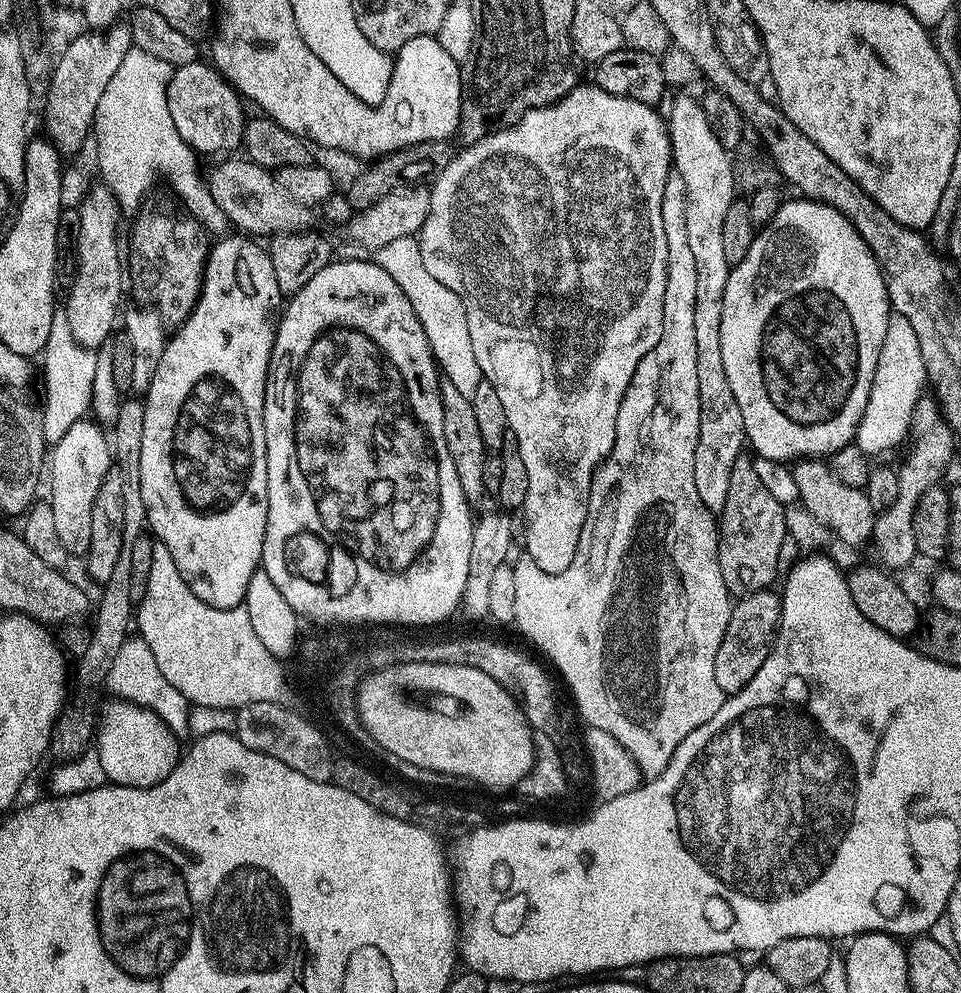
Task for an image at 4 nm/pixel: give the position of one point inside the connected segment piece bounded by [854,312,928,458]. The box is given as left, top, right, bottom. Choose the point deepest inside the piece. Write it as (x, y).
(899, 379)

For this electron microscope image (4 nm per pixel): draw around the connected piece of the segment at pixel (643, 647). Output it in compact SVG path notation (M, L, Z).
M686 214L678 216L678 228L666 234L666 250L672 250L672 258L666 258L666 298L662 298L662 338L642 362L638 362L638 370L634 370L634 378L630 378L630 386L626 386L626 394L618 406L618 422L616 437L610 454L603 464L597 468L588 499L586 522L582 526L582 534L578 538L578 550L574 554L574 562L566 566L558 574L550 574L546 570L538 570L534 562L521 558L514 564L514 614L515 627L537 648L548 655L547 663L557 668L564 675L566 683L572 687L572 696L576 699L576 708L587 727L606 730L634 758L645 777L651 778L662 774L678 746L702 722L710 722L714 714L725 702L726 693L718 682L714 682L714 657L718 654L718 646L722 646L722 634L726 634L726 626L730 622L733 597L722 578L722 570L718 562L718 524L713 513L702 506L698 498L698 489L694 486L694 450L698 446L698 422L700 421L700 403L698 402L698 350L694 339L694 297L698 287L697 273L694 267L694 253L690 250L690 242L686 239Z

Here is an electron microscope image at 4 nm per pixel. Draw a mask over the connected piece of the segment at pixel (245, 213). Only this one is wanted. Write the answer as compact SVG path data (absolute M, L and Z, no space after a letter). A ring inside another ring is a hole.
M224 158L220 165L207 173L206 185L208 194L213 196L217 206L225 212L229 225L237 224L241 233L247 234L252 238L271 238L277 234L285 232L306 232L313 227L312 215L313 209L304 207L303 204L294 202L294 198L290 198L290 194L286 194L286 190L282 190L282 186L277 182L275 175L269 169L263 168L255 164L253 160L241 158L241 160L228 160L232 158Z

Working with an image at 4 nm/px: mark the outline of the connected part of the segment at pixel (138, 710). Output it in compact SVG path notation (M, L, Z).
M113 699L113 704L103 705L98 716L98 727L95 730L94 751L102 762L105 777L113 784L130 786L131 788L149 788L162 782L174 770L174 766L182 755L182 744L178 737L168 728L166 722L158 714L132 704L128 700Z

